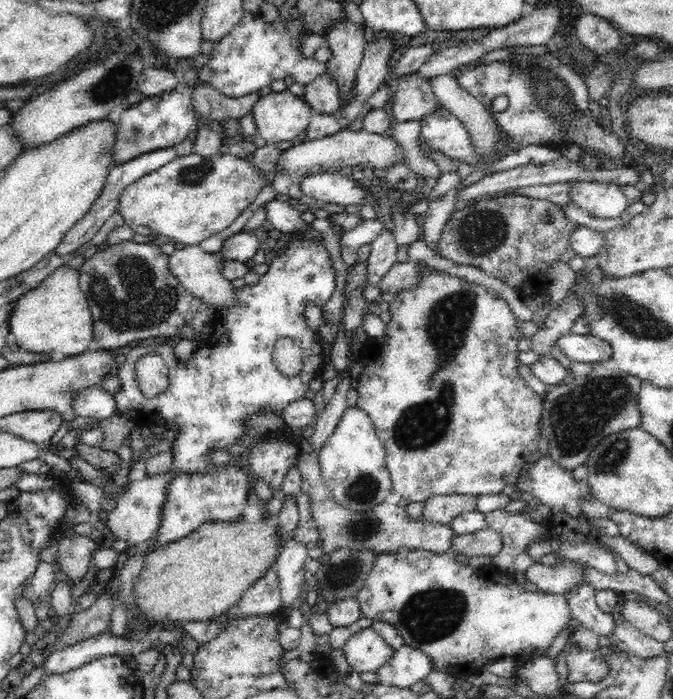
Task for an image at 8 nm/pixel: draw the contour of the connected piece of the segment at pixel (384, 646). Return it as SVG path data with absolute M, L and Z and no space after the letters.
M371 627L360 629L343 646L346 663L356 673L376 672L391 660L395 651Z

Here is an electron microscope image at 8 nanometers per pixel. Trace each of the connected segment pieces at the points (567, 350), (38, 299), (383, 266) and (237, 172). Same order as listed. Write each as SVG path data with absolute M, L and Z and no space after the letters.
M566 334L560 336L556 346L564 356L576 362L611 364L612 347L600 338L588 335Z
M59 266L37 288L15 300L9 325L17 346L28 352L47 352L61 358L82 354L94 346L94 321L87 298L80 290L79 278L79 269Z
M388 229L382 232L371 242L371 253L367 260L367 282L370 286L377 286L393 264L396 264L398 243L394 233Z
M221 150L204 157L192 152L177 156L162 168L136 180L128 190L124 190L124 194L120 194L117 212L123 216L126 224L148 226L154 234L158 234L160 240L175 242L180 247L194 246L230 226L253 203L264 187L264 175L254 167L252 159L243 154L235 156Z

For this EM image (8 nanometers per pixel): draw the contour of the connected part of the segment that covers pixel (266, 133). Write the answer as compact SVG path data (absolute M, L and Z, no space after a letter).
M288 90L283 92L272 91L266 96L261 96L254 103L251 113L256 123L257 136L264 139L266 143L296 139L301 132L307 131L314 114L311 106L304 101L304 98L297 97Z

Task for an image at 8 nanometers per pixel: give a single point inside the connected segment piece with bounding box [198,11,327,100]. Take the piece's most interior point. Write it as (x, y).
(255, 53)

